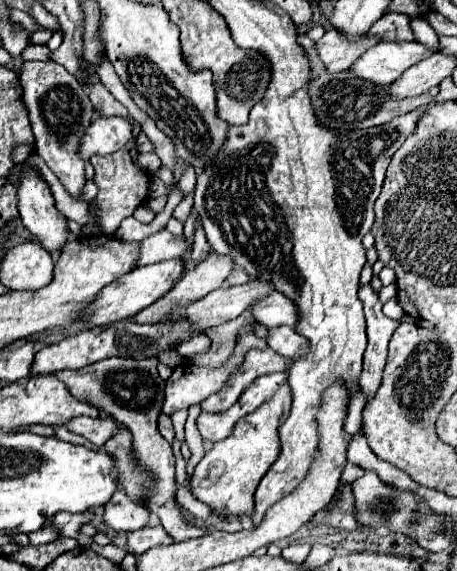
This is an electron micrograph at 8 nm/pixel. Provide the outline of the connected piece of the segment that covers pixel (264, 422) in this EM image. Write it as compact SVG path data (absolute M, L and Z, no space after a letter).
M287 383L281 385L281 389L277 389L277 393L269 401L265 401L265 405L255 409L253 415L237 421L233 433L225 437L225 441L217 441L197 465L191 477L193 495L199 501L207 503L213 513L227 519L233 519L239 513L253 513L253 493L261 477L269 471L269 467L273 465L273 461L277 461L281 453L279 425L285 417L283 401L291 401Z

